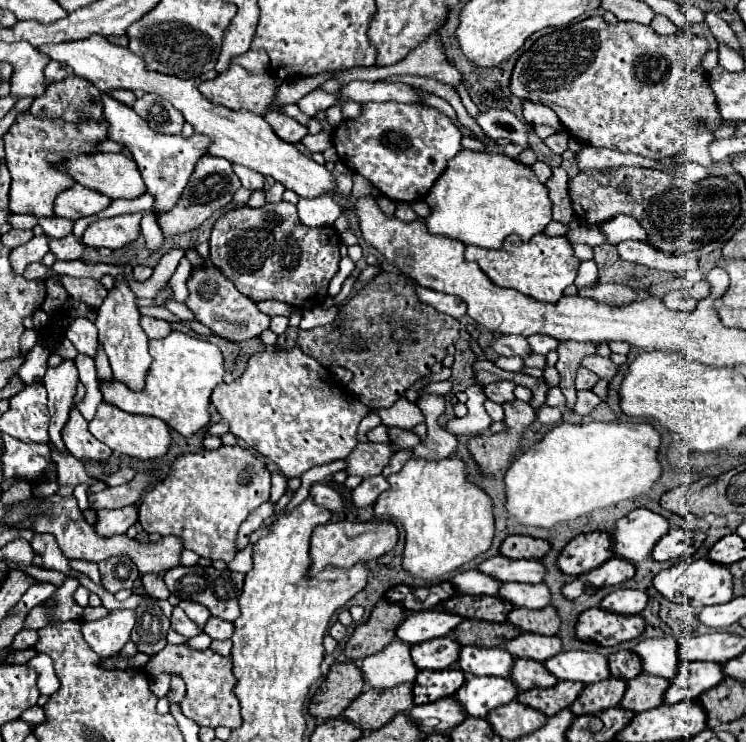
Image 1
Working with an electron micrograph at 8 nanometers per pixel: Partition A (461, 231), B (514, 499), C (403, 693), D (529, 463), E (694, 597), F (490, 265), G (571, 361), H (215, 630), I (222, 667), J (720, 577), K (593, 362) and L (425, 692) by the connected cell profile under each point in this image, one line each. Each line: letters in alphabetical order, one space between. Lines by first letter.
A
B D
C
E J
F
G
H
I
K
L

